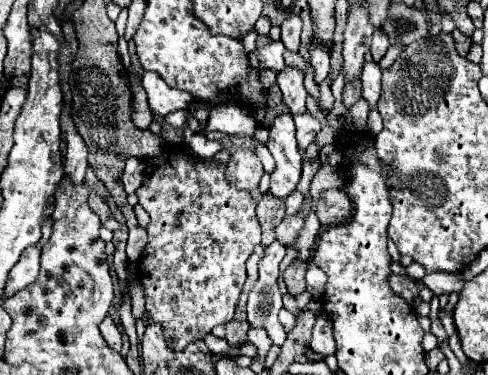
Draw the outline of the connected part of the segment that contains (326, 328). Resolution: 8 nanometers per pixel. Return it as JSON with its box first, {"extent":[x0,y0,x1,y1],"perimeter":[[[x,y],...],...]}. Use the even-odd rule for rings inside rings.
{"extent":[310,316,336,356],"perimeter":[[[318,316],[314,330],[312,330],[312,340],[310,340],[310,348],[322,356],[330,356],[336,354],[336,342],[332,336],[332,328],[330,328],[330,318],[326,316]]]}

